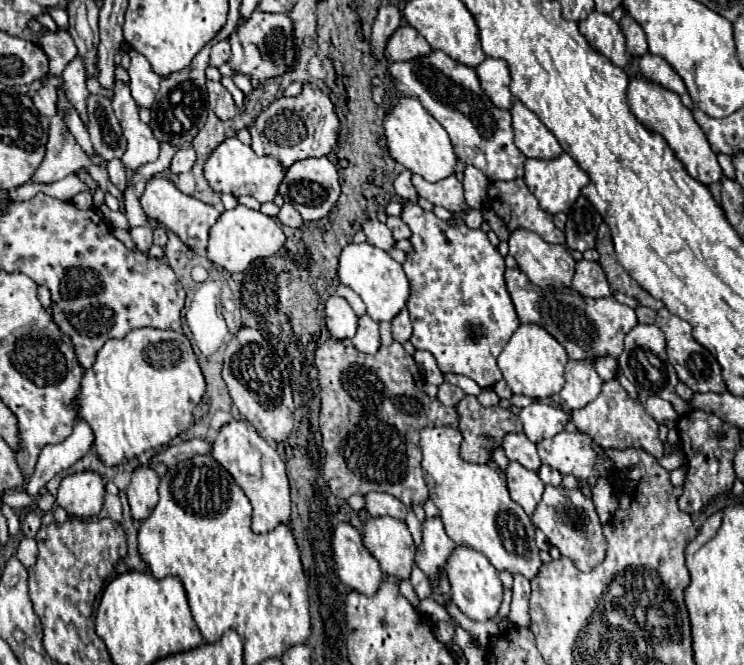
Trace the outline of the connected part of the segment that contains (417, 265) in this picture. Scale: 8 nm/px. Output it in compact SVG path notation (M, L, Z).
M404 202L402 220L410 226L410 242L414 244L414 252L408 254L404 262L404 272L412 286L412 296L406 304L414 326L410 342L416 350L428 350L436 358L438 368L444 374L462 374L472 378L480 388L492 388L498 380L502 380L502 372L496 366L496 358L520 326L514 304L506 290L504 258L490 244L488 236L482 230L468 228L464 220L450 224L410 202Z

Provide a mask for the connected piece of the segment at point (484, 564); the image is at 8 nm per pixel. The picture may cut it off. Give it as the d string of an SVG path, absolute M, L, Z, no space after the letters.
M456 546L450 558L446 560L446 576L450 580L450 596L452 602L470 618L476 622L486 622L498 614L498 608L502 604L502 582L498 578L498 570L490 564L490 560L468 546Z

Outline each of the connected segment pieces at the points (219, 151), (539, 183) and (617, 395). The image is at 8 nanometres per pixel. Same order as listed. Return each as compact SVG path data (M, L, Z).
M226 138L204 164L204 178L220 194L254 196L258 202L272 202L278 194L278 186L286 176L286 168L272 156L256 156L254 150L242 144L238 138Z
M562 152L552 160L540 160L540 158L526 160L524 180L530 192L540 202L540 208L544 208L544 212L548 214L558 214L558 212L568 212L572 208L572 204L580 196L580 190L584 188L584 184L588 184L588 174L566 152Z
M608 380L602 384L602 390L596 400L586 404L580 410L574 410L572 422L576 428L584 434L588 434L600 448L616 448L616 450L626 450L626 448L642 448L654 458L664 456L664 446L658 438L658 424L652 420L652 416L646 412L644 404L632 398L618 380Z

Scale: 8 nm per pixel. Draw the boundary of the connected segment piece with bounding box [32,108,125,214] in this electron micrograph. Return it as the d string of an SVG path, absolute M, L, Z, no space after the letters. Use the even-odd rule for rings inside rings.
M58 108L58 112L50 118L48 152L46 152L46 156L44 156L44 160L42 160L42 164L40 164L40 168L36 170L36 176L32 178L32 182L46 182L46 184L48 184L48 182L56 182L56 180L66 178L68 174L74 174L74 172L76 172L76 170L80 170L80 168L86 168L91 178L94 178L94 180L98 182L98 186L100 186L100 188L104 188L106 192L110 192L112 196L116 196L116 198L118 198L120 201L119 210L124 214L125 202L121 192L118 192L118 190L112 186L107 170L93 164L90 158L88 158L88 154L80 148L80 144L76 142L76 138L68 132L68 126L66 126L66 112L64 112L62 108Z

